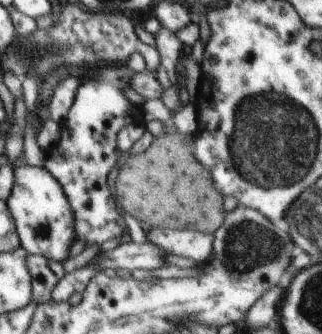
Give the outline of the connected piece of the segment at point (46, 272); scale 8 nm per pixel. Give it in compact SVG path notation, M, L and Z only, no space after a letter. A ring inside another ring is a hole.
M28 254L26 265L32 276L32 298L37 304L51 299L54 284L65 275L63 263L45 258L45 256Z

